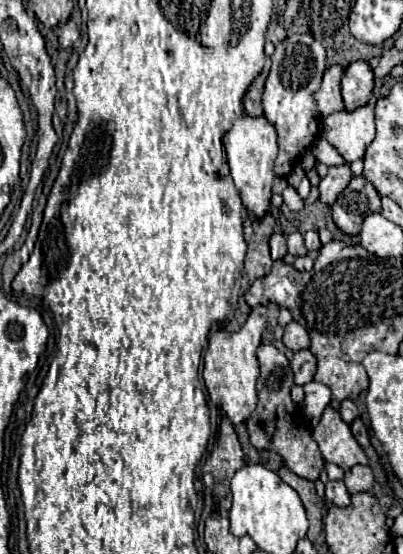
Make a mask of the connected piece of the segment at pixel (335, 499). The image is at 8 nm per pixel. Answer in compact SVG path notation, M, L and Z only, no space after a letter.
M330 480L326 484L326 500L334 506L348 506L350 504L350 492L342 480L336 480L336 482Z

